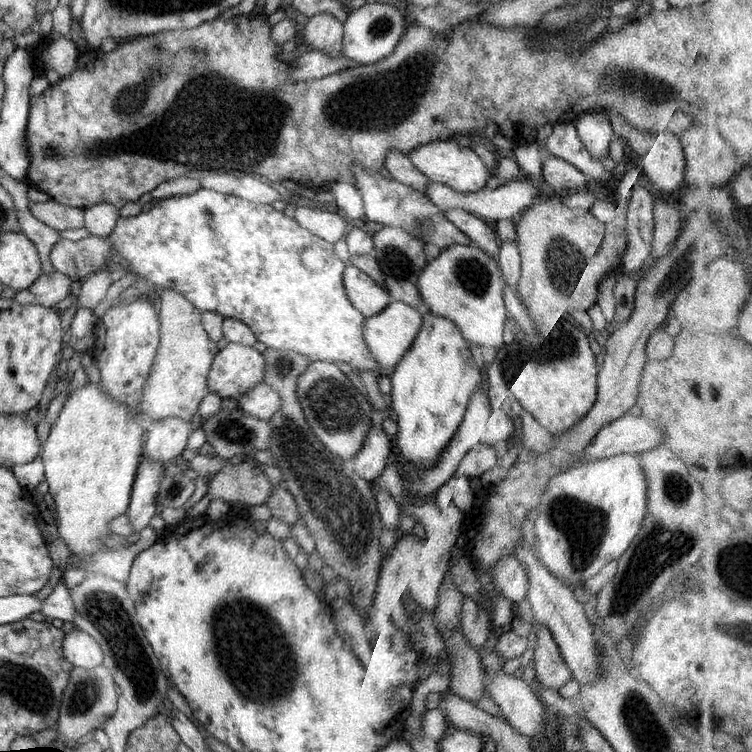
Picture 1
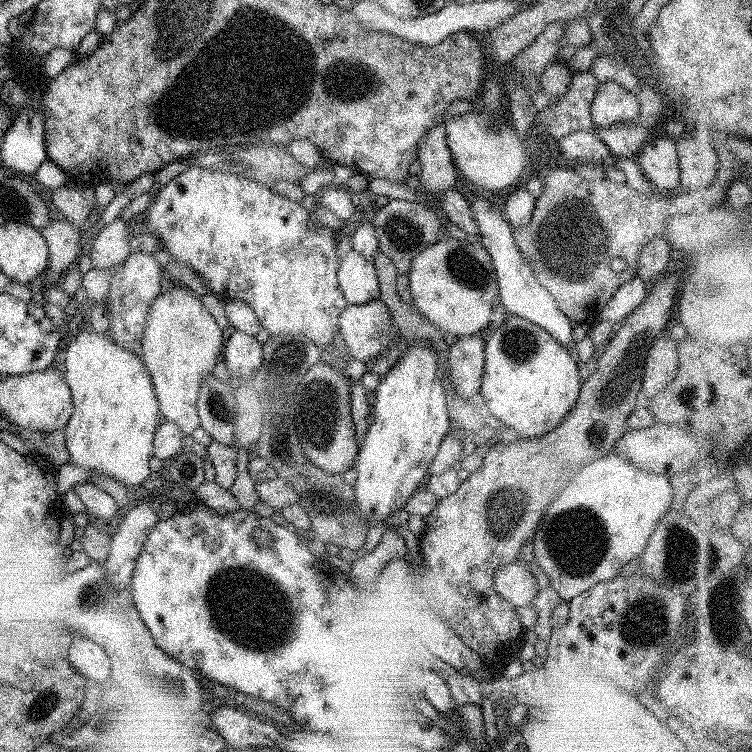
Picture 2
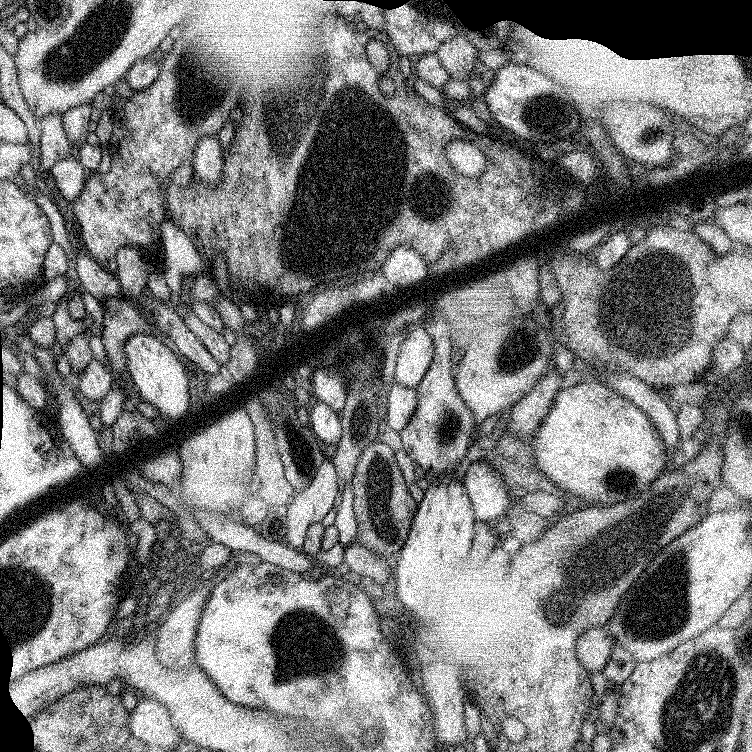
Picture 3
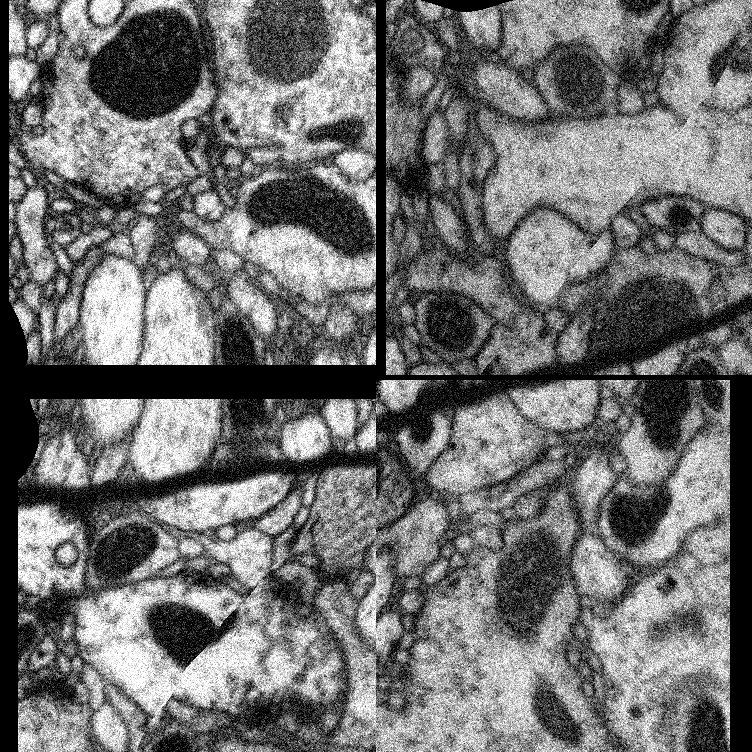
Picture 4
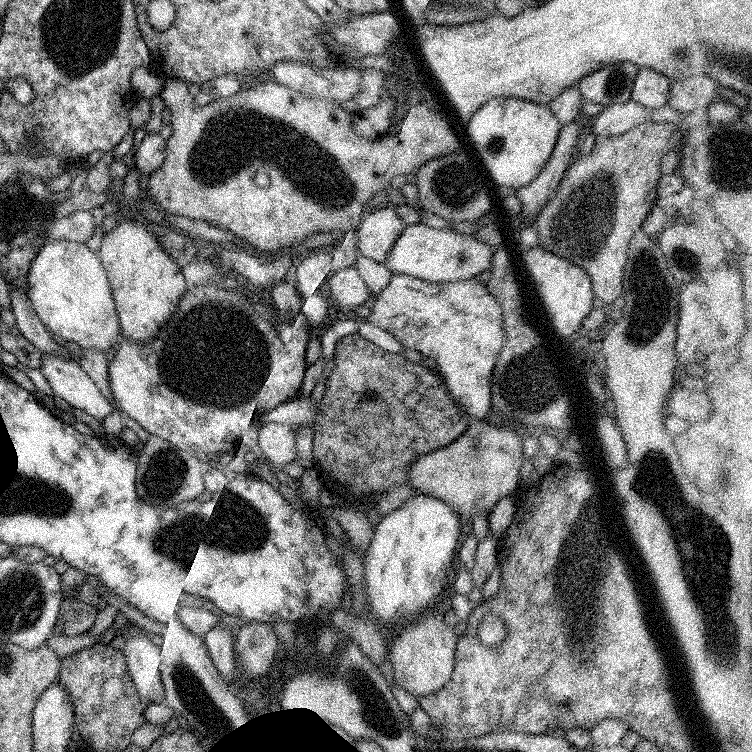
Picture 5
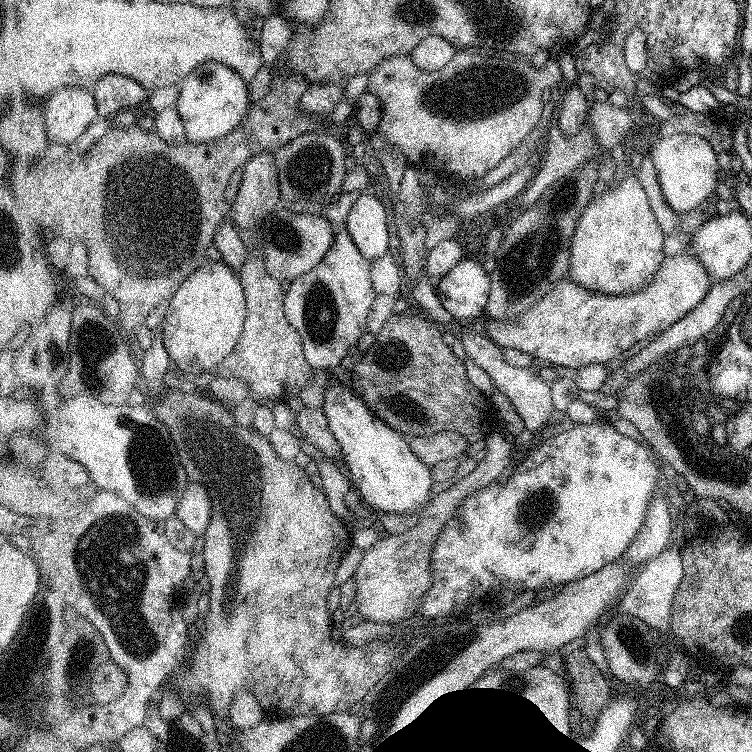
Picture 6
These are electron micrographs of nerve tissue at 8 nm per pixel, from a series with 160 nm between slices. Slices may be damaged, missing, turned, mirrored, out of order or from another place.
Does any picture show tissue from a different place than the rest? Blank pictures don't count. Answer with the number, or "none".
none

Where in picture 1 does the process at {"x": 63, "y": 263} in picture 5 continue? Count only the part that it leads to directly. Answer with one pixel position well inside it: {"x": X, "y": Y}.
{"x": 10, "y": 257}

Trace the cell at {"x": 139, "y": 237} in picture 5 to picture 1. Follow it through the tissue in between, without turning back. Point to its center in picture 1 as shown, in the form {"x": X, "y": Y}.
{"x": 91, "y": 454}

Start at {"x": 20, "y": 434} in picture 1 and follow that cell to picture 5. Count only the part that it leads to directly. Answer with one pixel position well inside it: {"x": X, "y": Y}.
{"x": 221, "y": 380}

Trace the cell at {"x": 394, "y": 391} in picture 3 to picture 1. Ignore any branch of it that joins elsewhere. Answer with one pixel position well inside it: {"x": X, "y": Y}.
{"x": 387, "y": 334}

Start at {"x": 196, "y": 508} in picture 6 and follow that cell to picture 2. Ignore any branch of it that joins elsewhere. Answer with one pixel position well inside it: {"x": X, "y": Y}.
{"x": 514, "y": 583}

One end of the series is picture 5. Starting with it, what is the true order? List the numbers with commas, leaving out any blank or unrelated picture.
5, 4, 6, 3, 2, 1

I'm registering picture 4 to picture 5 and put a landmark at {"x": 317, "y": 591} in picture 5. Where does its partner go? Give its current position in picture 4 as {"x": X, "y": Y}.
{"x": 266, "y": 674}

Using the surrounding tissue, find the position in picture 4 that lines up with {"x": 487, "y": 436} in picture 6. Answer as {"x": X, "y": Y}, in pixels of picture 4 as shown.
{"x": 316, "y": 553}

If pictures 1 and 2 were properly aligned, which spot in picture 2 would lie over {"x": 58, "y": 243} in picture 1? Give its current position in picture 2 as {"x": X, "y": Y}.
{"x": 57, "y": 221}

